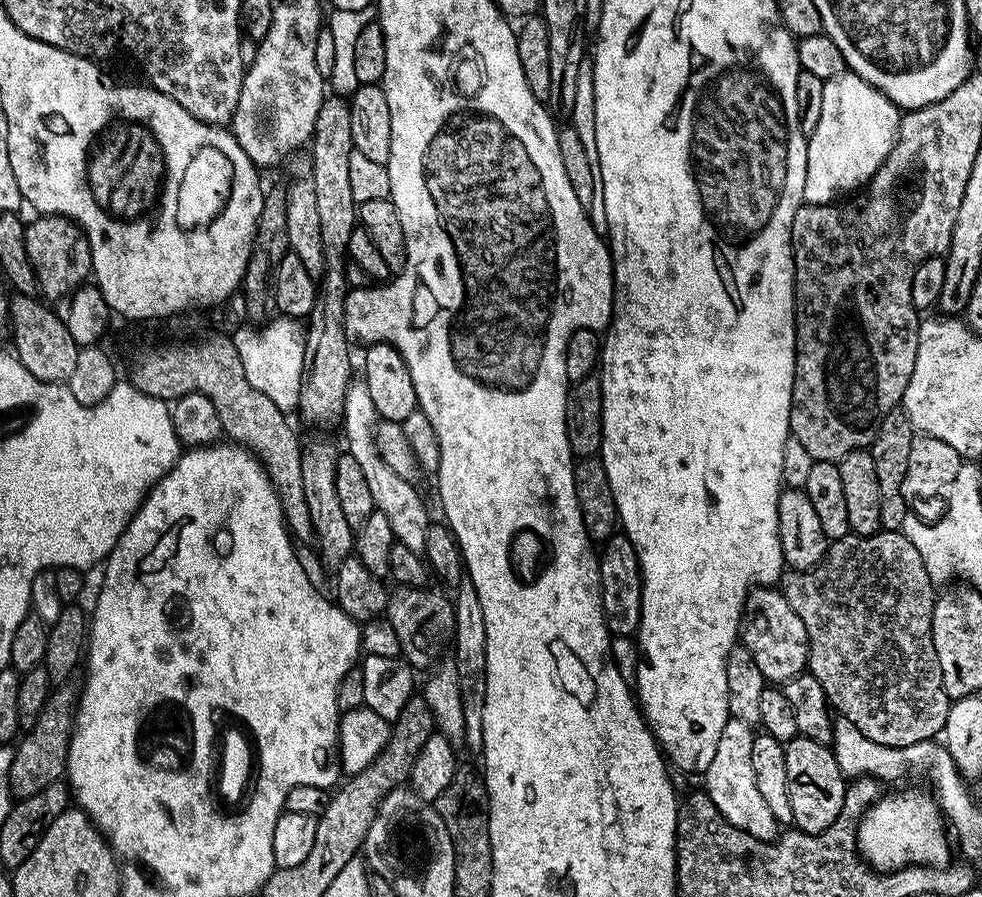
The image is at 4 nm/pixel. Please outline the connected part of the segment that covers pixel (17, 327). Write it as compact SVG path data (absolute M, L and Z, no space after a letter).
M13 295L8 306L10 340L16 343L14 355L22 362L22 366L26 366L26 370L30 370L30 374L34 374L34 378L45 380L48 384L58 384L66 382L70 378L70 373L74 371L74 365L78 359L81 347L70 336L70 331L67 330L65 321L59 315L56 317L47 307L51 308L47 303L37 299L36 296Z

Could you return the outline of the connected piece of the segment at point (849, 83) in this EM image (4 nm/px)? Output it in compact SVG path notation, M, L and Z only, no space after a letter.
M845 70L824 82L822 114L807 137L805 204L831 204L863 189L886 162L900 132L901 109L870 82Z

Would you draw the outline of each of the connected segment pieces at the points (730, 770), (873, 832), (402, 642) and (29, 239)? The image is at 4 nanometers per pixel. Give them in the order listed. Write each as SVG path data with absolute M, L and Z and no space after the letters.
M729 718L726 726L722 726L722 738L718 738L718 750L714 750L714 758L702 774L704 780L702 788L708 793L710 802L718 806L718 814L722 814L722 818L726 818L730 826L738 826L738 830L746 830L746 834L754 834L754 838L759 840L774 840L780 835L782 825L776 821L758 791L750 750L754 750L753 725Z
M916 788L896 792L893 796L884 794L865 812L860 819L860 827L856 829L856 846L860 855L873 868L891 872L909 866L942 868L949 863L950 832L946 827L945 815L941 812L935 795L927 794Z
M393 587L388 594L386 619L398 633L400 656L412 665L413 669L431 669L437 663L440 651L453 639L455 630L455 610L453 601L440 592L432 592L431 587L401 588Z
M43 214L35 217L37 220L28 220L24 226L24 237L26 238L26 254L32 263L32 269L36 275L36 286L39 295L45 301L60 300L72 296L74 291L89 279L92 270L92 251L88 240L84 236L84 229L77 226L72 220L64 216L46 216Z

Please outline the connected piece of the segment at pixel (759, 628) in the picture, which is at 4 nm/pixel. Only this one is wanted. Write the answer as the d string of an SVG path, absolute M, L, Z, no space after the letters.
M761 586L752 589L744 601L741 645L750 650L759 673L770 684L785 684L805 671L809 656L809 635L802 618L786 602L779 589Z

